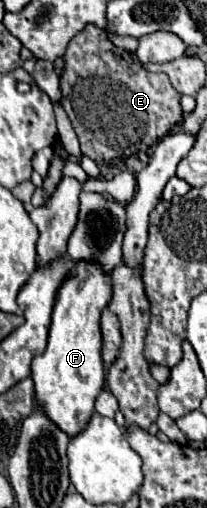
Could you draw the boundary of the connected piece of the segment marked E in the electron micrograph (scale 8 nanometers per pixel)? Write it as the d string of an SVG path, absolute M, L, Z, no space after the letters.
M87 25L69 43L65 53L65 73L61 77L61 93L63 109L73 123L83 155L97 163L109 163L113 159L125 159L147 151L149 145L157 143L157 139L165 137L173 125L183 121L181 95L169 83L169 77L165 73L145 71L135 53L115 47L107 39L107 33L95 25Z

